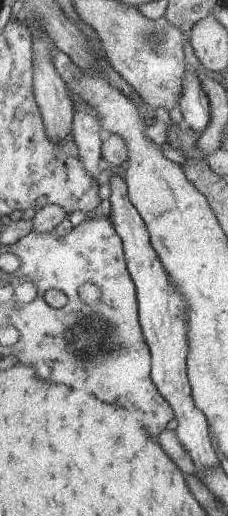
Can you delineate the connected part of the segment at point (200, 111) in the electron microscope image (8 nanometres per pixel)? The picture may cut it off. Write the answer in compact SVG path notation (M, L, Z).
M187 68L183 79L182 95L177 105L189 129L200 135L208 126L210 115L208 99L202 92L195 73L192 68Z

